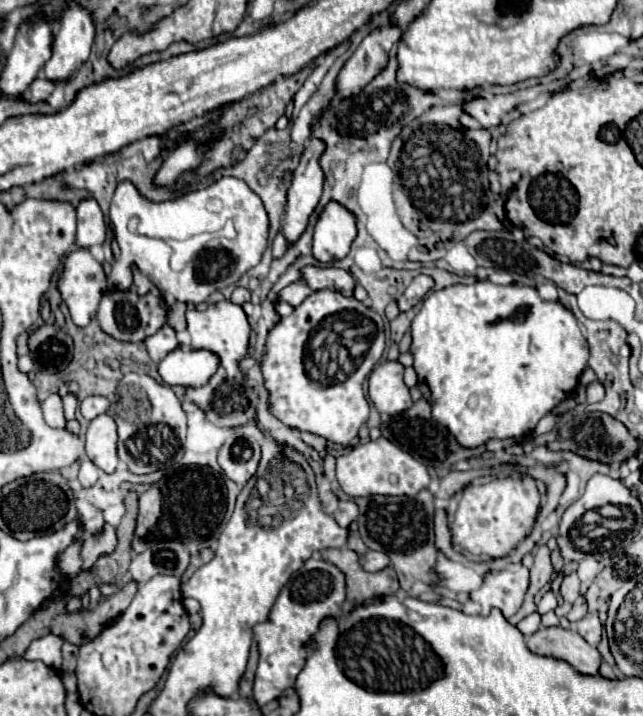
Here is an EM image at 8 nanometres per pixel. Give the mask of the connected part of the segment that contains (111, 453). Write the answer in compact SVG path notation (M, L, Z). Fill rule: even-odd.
M101 414L91 420L89 430L85 434L85 448L89 460L99 466L103 472L115 472L119 464L117 456L117 430L115 422L109 414Z

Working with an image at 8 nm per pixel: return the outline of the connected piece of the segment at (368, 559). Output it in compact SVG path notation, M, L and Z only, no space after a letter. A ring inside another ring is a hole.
M367 550L363 556L363 568L367 572L379 572L383 568L389 566L389 558L383 552L375 552L375 550Z

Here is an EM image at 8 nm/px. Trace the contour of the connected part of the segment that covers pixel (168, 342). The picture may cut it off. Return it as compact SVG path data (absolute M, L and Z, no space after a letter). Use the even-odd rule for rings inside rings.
M169 324L161 326L159 332L155 332L153 336L149 336L149 338L145 340L147 352L149 352L149 356L151 356L153 362L159 362L161 358L165 358L165 354L171 352L171 350L175 350L177 344L179 344L179 342L177 342L177 338L175 338L175 330L173 330Z

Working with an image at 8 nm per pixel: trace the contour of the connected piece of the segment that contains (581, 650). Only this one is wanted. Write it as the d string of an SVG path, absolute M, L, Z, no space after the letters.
M561 626L539 628L535 634L527 636L527 648L541 656L561 658L581 674L597 674L601 664L597 648L589 646L579 632Z

